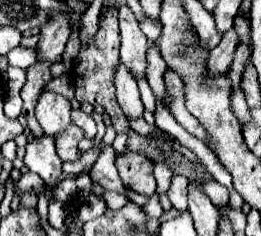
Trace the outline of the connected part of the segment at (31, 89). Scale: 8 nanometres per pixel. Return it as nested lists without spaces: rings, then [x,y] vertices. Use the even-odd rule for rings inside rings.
[[[37,62],[33,66],[27,68],[27,82],[21,88],[21,98],[23,98],[23,114],[29,122],[31,134],[41,138],[45,132],[43,128],[37,124],[37,118],[33,116],[35,106],[37,106],[37,96],[41,96],[41,92],[45,90],[47,80],[51,80],[51,72],[49,72],[49,64],[47,62]]]

